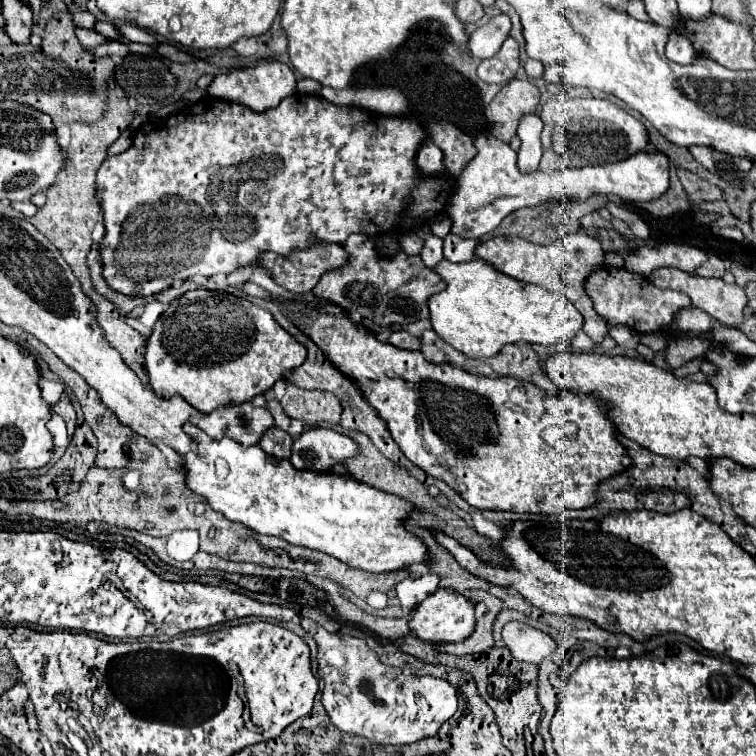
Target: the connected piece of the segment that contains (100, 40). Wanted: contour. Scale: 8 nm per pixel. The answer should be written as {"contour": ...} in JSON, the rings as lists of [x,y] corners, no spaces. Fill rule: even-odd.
{"contour":[[[76,29],[76,35],[78,35],[78,41],[88,47],[88,49],[94,49],[98,45],[104,45],[108,39],[96,31],[90,31],[90,29]]]}

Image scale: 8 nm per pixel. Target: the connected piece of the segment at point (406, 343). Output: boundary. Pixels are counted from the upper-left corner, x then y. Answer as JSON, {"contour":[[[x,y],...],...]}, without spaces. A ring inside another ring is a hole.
{"contour":[[[398,329],[398,331],[394,331],[394,333],[390,335],[388,341],[390,341],[392,345],[400,347],[400,349],[420,349],[420,339],[418,339],[416,335],[408,333],[406,329]]]}

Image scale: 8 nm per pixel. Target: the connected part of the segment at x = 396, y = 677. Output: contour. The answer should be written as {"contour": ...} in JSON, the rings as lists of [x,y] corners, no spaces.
{"contour":[[[318,625],[310,633],[318,645],[318,677],[324,681],[322,705],[340,731],[364,735],[378,745],[402,745],[434,737],[440,725],[456,713],[456,689],[448,681],[404,675],[384,665],[364,639],[328,633]]]}

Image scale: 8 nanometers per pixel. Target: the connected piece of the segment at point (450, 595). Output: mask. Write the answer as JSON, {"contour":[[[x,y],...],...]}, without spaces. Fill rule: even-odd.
{"contour":[[[438,589],[430,597],[426,597],[418,609],[414,611],[414,617],[410,619],[410,631],[430,643],[458,643],[464,641],[472,635],[472,629],[476,627],[476,617],[474,617],[474,605],[468,601],[464,595],[452,591],[452,589]]]}

